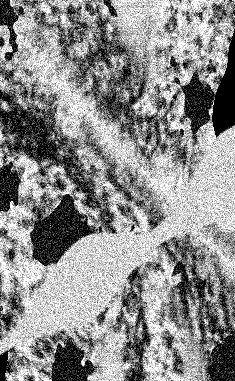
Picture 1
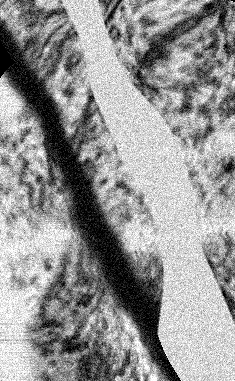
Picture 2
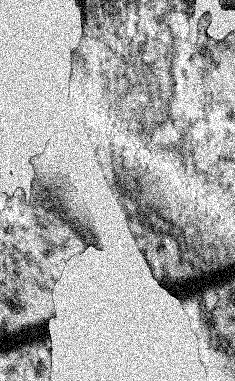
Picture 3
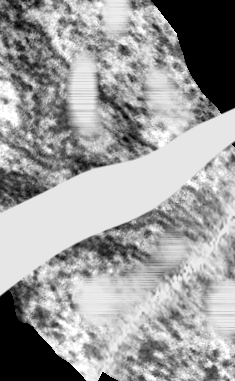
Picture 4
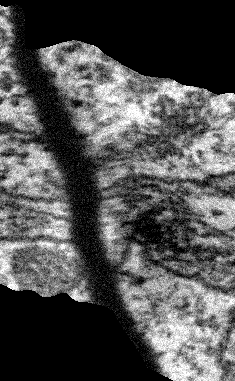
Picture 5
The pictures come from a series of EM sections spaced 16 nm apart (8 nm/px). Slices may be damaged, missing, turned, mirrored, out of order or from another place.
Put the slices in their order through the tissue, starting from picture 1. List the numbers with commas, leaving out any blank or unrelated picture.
1, 2, 3, 4, 5

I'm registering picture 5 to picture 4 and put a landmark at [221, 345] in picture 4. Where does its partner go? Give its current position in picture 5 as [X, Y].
[14, 112]

